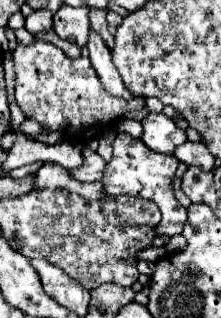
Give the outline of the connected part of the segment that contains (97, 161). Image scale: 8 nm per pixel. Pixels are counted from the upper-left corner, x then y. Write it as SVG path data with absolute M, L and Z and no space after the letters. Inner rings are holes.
M84 148L84 166L78 170L72 170L70 176L82 182L96 182L102 180L102 172L106 168L106 162L100 154L92 152L90 148Z

